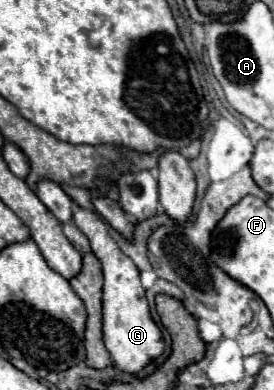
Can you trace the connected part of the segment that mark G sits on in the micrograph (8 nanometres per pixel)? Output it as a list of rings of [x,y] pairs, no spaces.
[[[76,206],[74,224],[86,234],[94,256],[102,262],[104,268],[104,296],[102,296],[104,328],[102,330],[104,330],[104,344],[112,356],[112,364],[122,372],[138,374],[144,366],[148,366],[164,352],[162,330],[150,316],[146,290],[140,284],[140,270],[136,270],[136,264],[110,238],[104,220],[94,210],[84,210]]]

